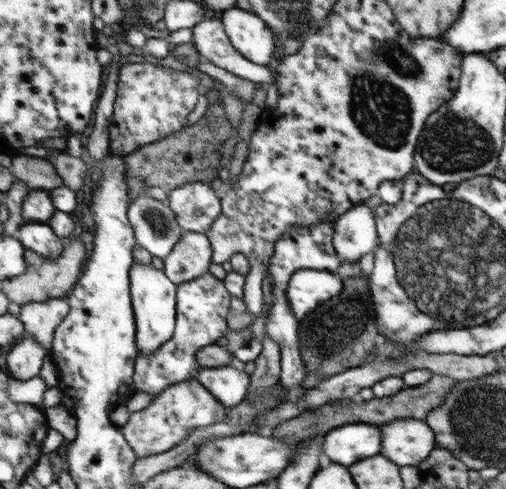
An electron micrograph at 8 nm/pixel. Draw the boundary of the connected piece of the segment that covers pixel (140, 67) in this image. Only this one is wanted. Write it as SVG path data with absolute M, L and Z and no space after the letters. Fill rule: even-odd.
M128 63L119 70L114 110L110 117L110 152L125 157L142 150L144 145L170 136L176 132L176 112L180 126L186 122L186 116L198 104L198 80L190 76L185 68L175 67L172 72L158 68L154 64ZM178 73L178 78L176 78Z

